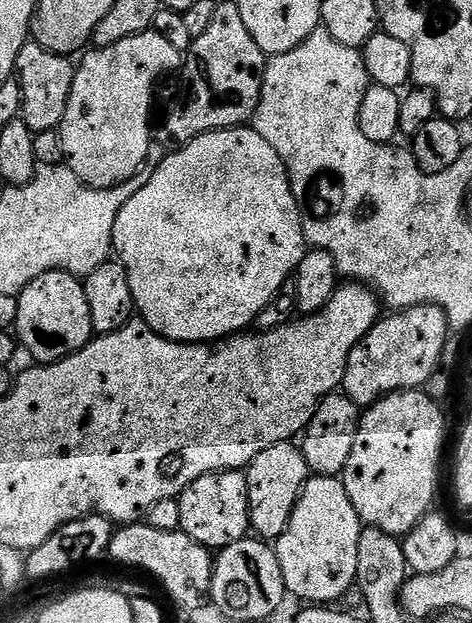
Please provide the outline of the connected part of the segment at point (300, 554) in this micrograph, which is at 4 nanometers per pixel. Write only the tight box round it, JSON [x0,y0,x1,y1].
[276,475,363,605]

